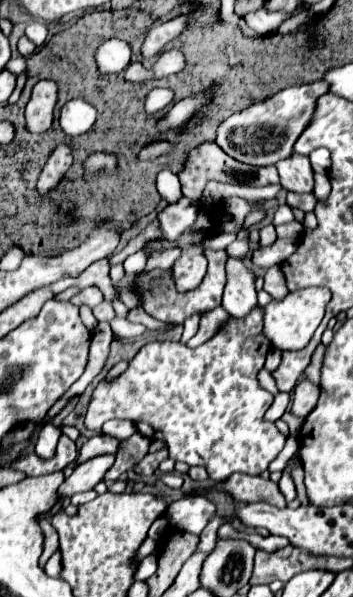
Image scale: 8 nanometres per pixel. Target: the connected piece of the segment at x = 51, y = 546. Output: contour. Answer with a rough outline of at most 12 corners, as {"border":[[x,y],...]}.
{"border":[[44,521],[44,551],[40,557],[40,567],[58,549],[58,533]]}

